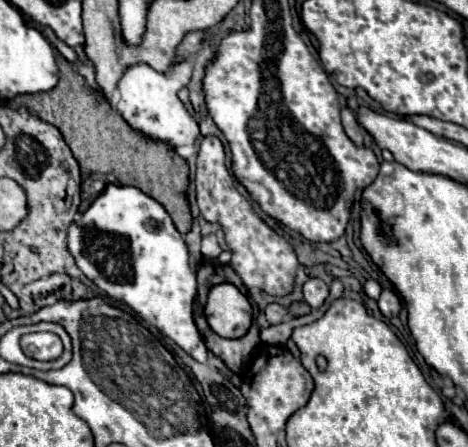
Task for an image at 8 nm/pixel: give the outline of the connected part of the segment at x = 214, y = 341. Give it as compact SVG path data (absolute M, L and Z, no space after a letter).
M196 315L196 325L198 325L198 329L200 329L208 349L216 357L220 357L234 373L240 373L244 369L244 363L248 361L248 357L252 355L254 347L260 341L258 325L252 325L252 329L244 337L240 337L240 339L224 339L224 337L214 335L214 331L206 323L204 315Z

